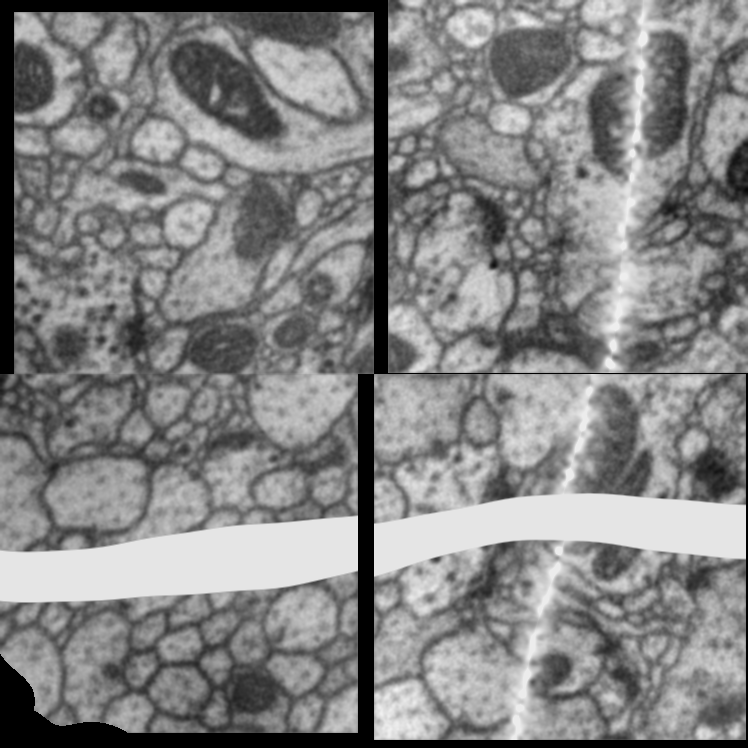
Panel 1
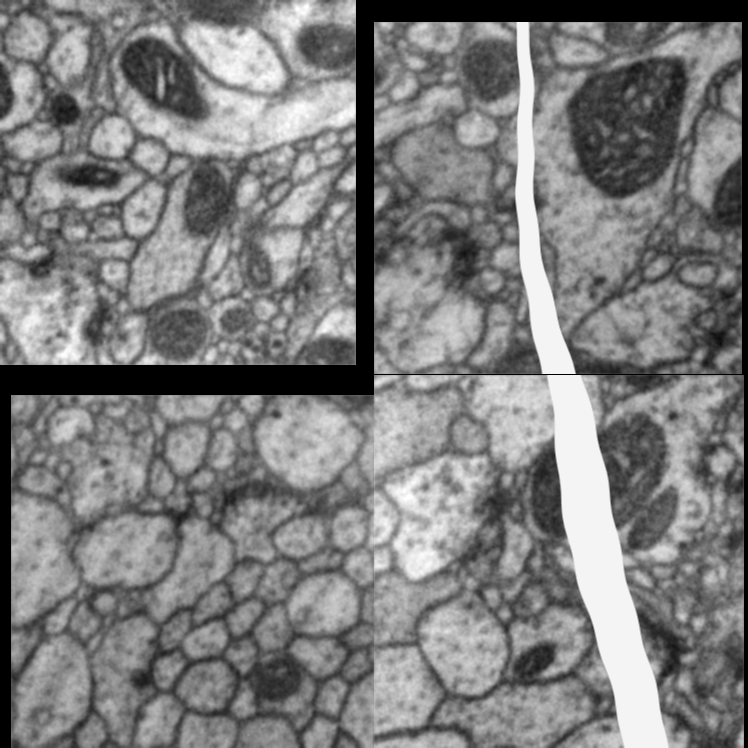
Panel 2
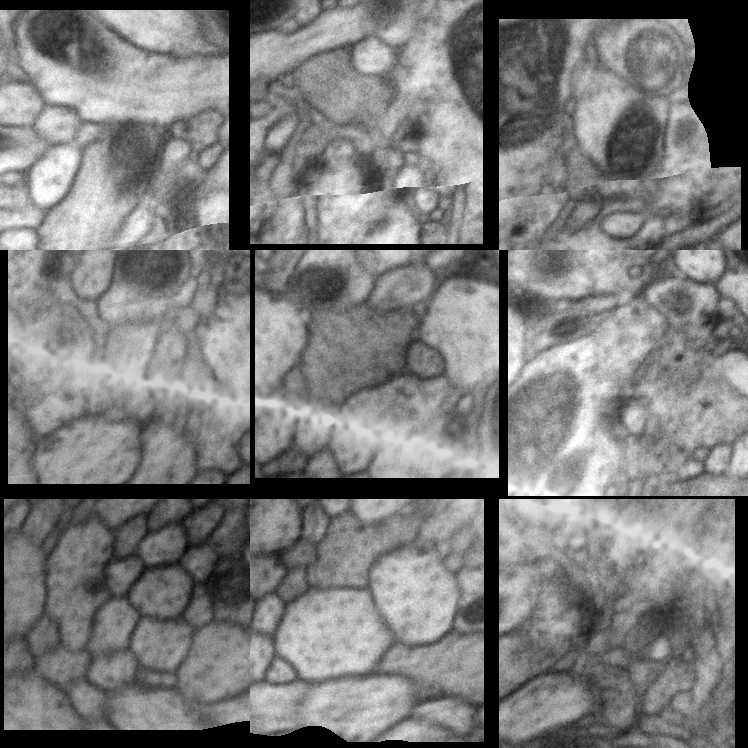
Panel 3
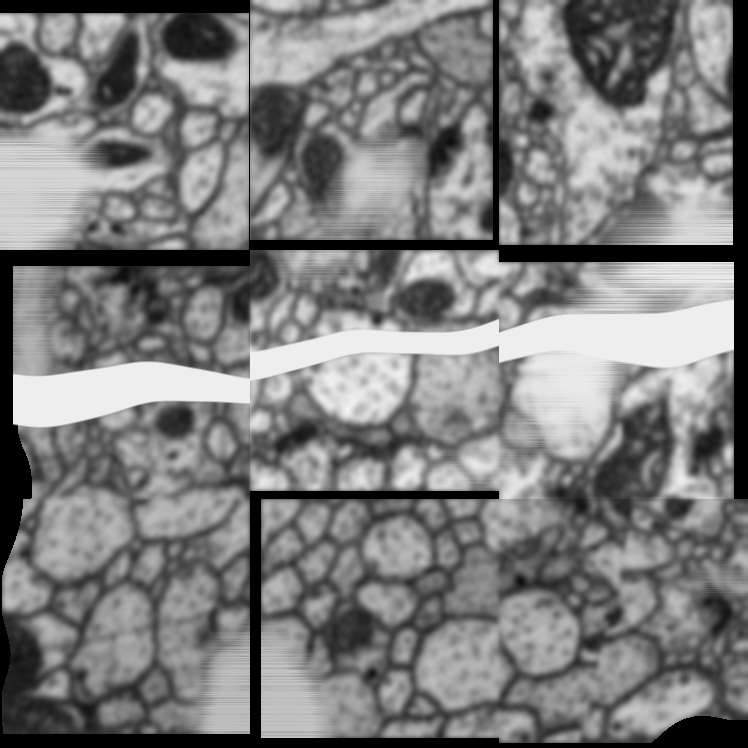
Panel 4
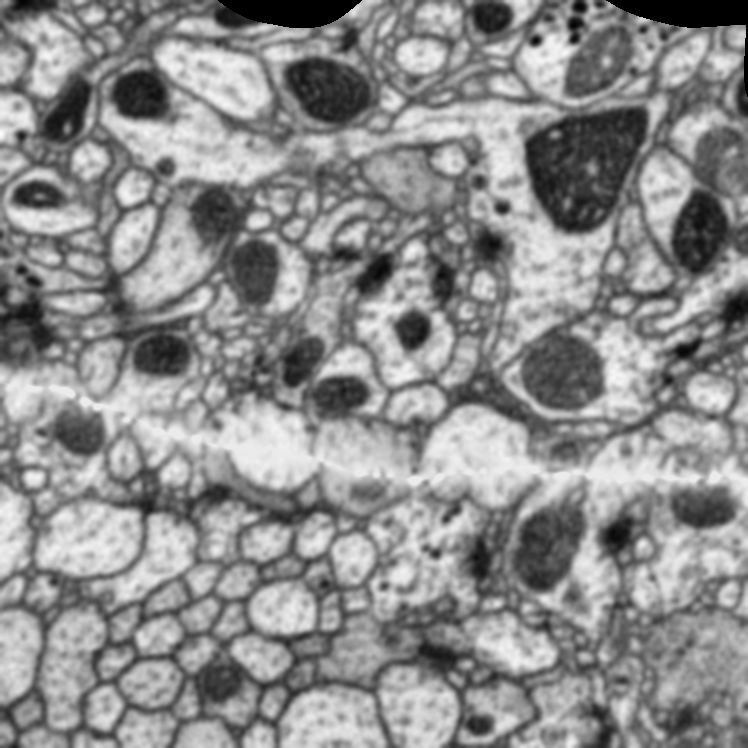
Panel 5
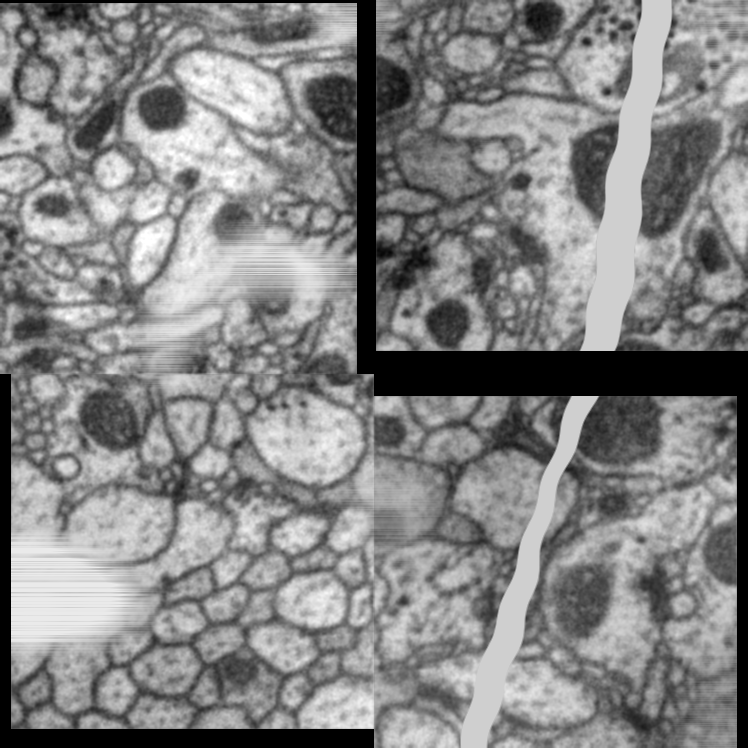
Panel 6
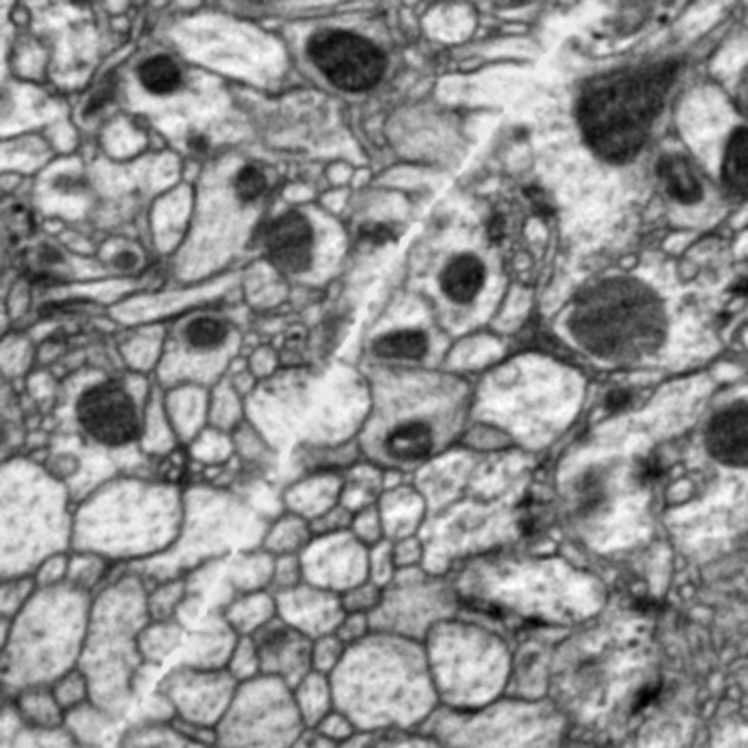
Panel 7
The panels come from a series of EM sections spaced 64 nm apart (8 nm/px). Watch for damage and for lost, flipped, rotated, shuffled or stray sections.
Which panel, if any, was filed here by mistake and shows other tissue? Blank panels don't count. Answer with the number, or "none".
none

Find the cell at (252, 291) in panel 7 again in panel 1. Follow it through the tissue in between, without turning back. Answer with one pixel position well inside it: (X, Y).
(287, 295)

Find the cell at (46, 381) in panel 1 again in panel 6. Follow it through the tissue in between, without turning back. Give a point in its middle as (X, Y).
(45, 388)

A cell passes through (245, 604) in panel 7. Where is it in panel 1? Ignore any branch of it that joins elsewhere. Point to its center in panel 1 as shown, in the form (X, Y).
(216, 664)

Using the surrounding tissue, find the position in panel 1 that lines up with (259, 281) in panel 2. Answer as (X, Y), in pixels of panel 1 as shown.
(320, 294)

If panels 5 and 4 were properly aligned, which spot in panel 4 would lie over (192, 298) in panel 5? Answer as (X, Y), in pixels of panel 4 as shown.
(262, 204)

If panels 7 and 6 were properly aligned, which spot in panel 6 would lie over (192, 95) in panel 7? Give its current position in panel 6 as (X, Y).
(185, 129)

